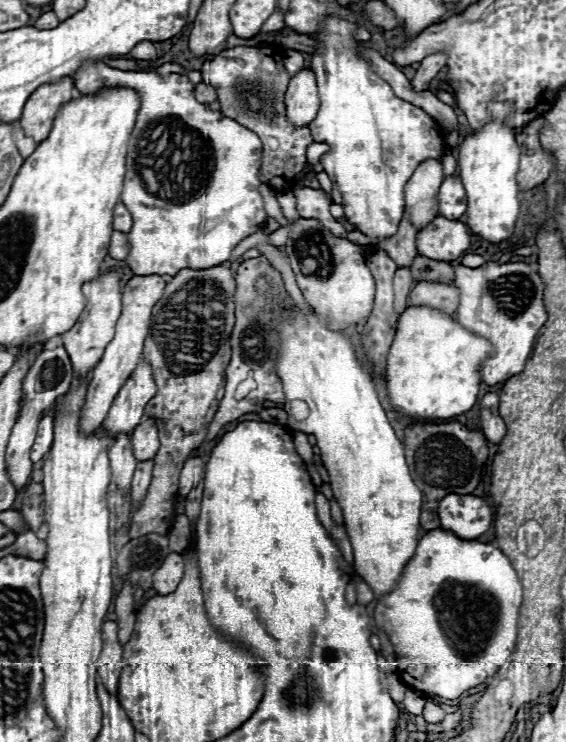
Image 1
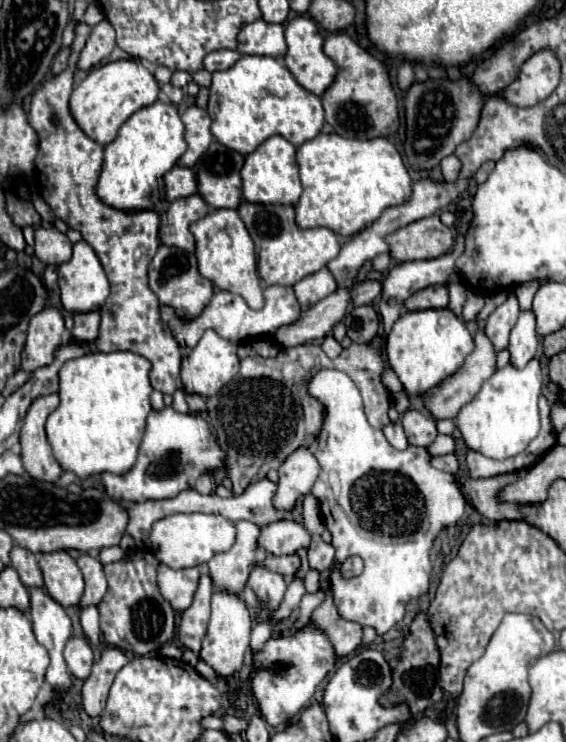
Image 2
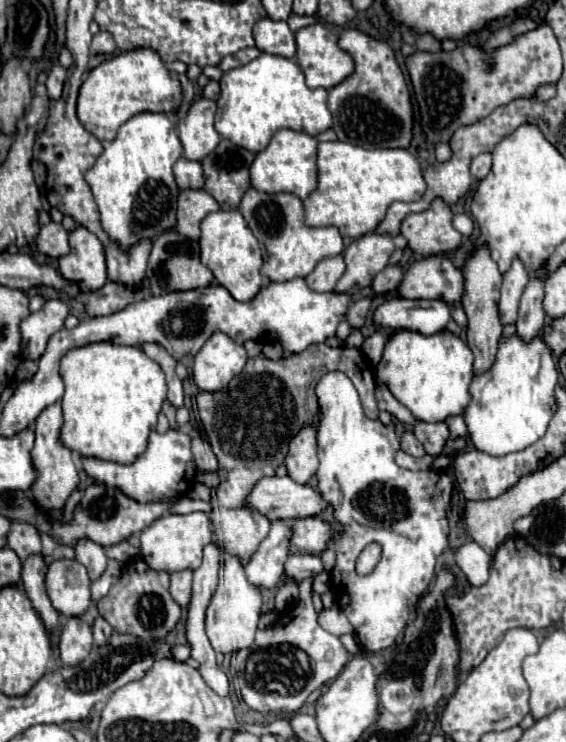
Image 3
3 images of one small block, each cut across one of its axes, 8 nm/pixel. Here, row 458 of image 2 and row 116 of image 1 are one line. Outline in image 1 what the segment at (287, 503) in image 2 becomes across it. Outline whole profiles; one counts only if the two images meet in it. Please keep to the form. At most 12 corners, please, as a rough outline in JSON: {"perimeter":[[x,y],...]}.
{"perimeter":[[302,70],[290,78],[284,104],[296,128],[316,118],[316,76]]}

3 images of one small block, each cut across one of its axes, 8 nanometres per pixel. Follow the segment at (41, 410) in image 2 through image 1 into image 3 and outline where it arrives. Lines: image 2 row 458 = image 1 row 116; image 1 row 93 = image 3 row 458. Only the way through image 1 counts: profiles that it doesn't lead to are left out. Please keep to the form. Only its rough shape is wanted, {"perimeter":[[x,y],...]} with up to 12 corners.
{"perimeter":[[60,402],[36,418],[32,460],[38,506],[60,520],[80,484],[72,450],[60,442]]}

